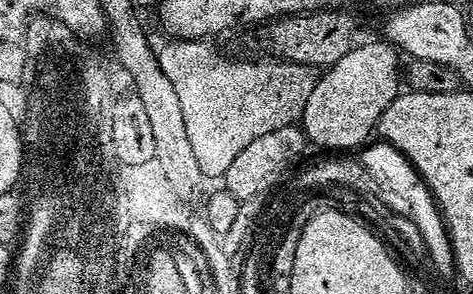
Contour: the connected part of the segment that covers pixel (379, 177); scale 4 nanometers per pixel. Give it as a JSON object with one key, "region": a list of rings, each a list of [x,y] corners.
{"region":[[[383,141],[369,142],[359,152],[358,160],[365,167],[366,173],[370,173],[370,177],[374,179],[379,198],[384,198],[385,205],[392,213],[409,218],[417,225],[419,232],[422,233],[422,241],[425,242],[426,254],[433,258],[433,264],[441,275],[451,276],[454,271],[454,260],[448,226],[444,224],[444,217],[440,213],[440,208],[436,206],[436,198],[433,197],[432,191],[424,184],[422,176],[416,172],[416,166],[398,148]]]}

